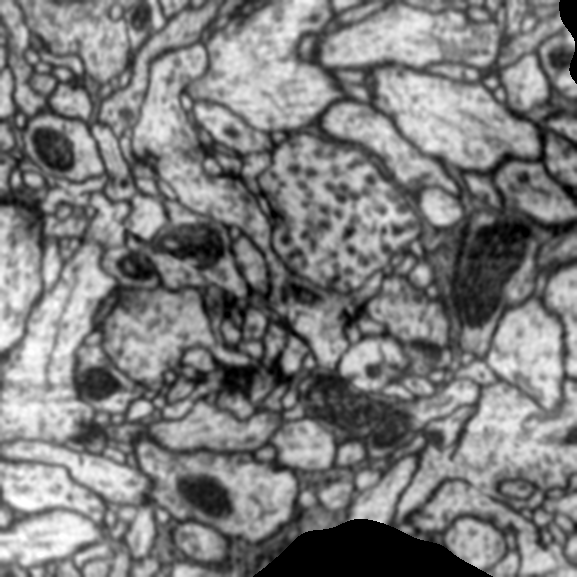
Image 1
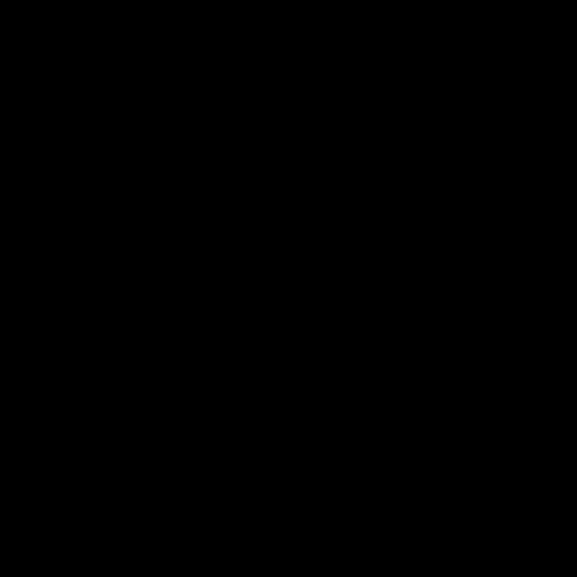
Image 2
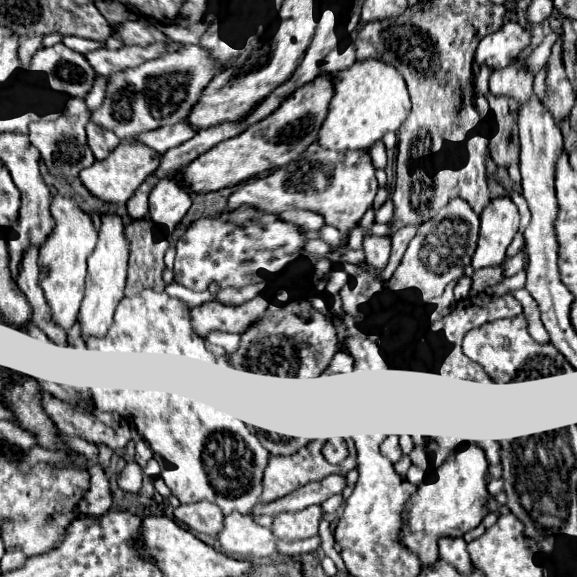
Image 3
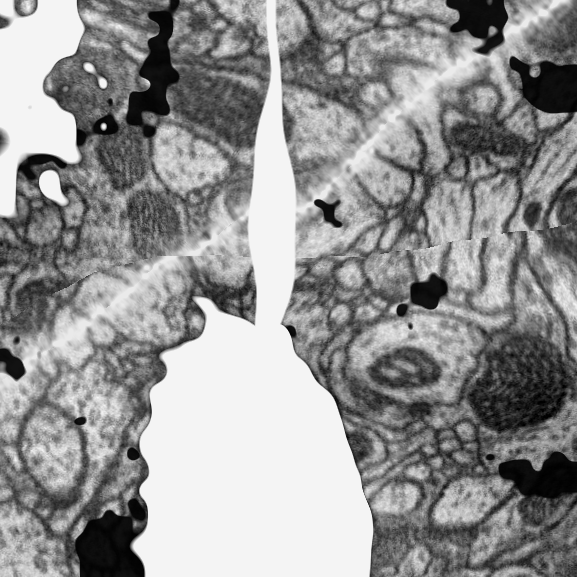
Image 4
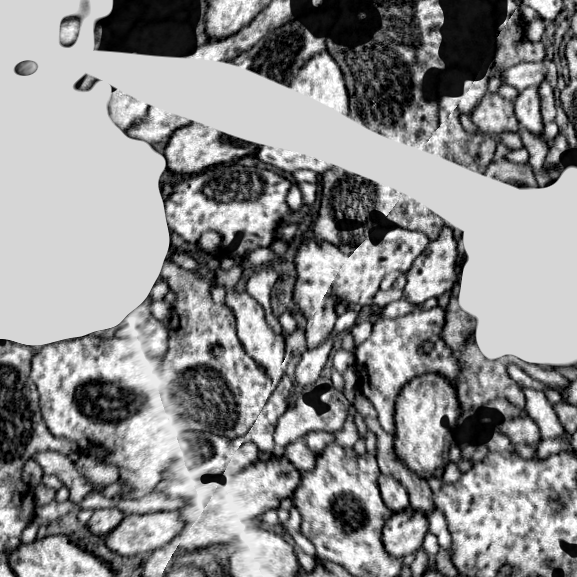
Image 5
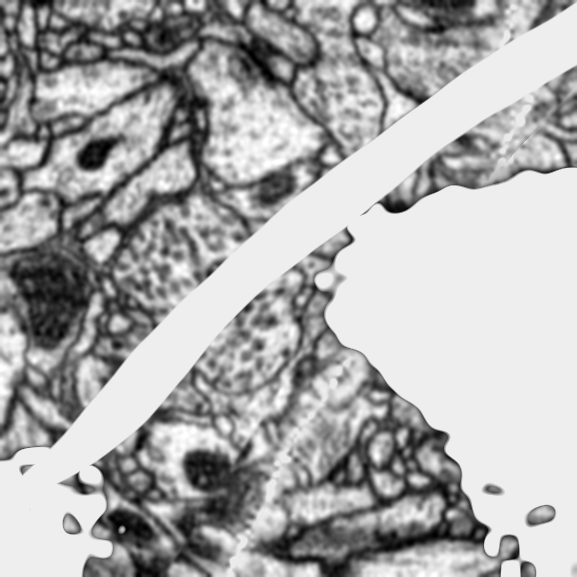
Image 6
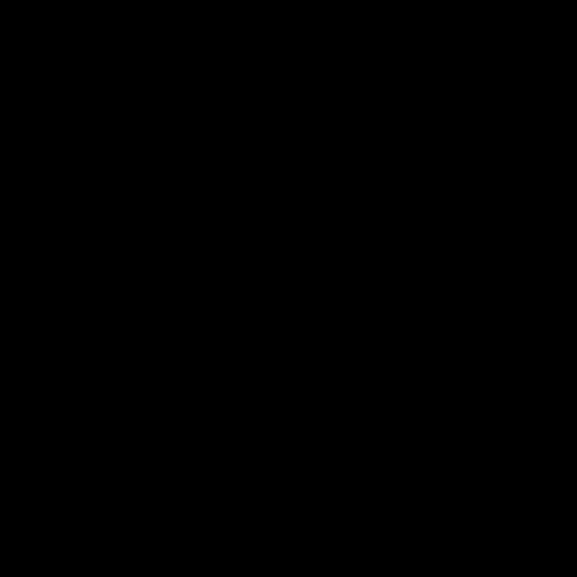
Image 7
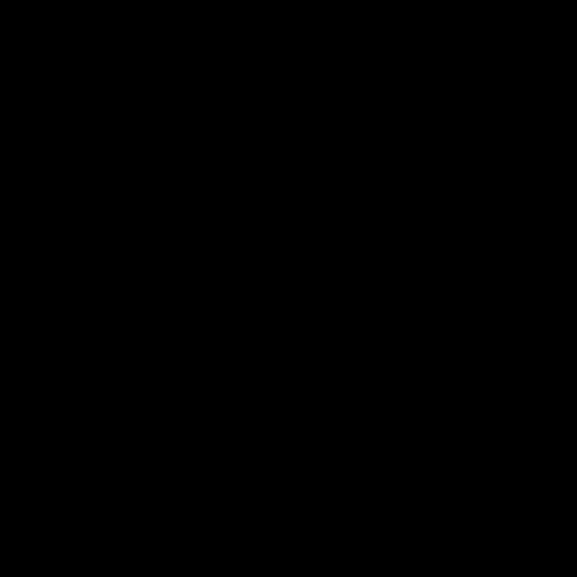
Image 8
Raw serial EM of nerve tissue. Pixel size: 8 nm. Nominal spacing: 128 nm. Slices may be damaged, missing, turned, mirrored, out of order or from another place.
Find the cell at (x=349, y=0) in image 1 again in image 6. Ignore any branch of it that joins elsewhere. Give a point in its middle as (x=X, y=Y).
(x=132, y=39)

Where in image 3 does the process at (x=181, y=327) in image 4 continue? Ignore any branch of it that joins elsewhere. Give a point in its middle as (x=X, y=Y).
(x=438, y=255)

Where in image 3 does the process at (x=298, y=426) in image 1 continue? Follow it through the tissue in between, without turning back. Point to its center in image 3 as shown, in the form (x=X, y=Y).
(x=243, y=537)

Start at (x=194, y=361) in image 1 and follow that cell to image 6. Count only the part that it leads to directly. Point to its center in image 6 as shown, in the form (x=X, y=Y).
(x=321, y=441)

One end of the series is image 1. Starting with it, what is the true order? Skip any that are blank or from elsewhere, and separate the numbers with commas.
1, 6, 3, 5, 4

